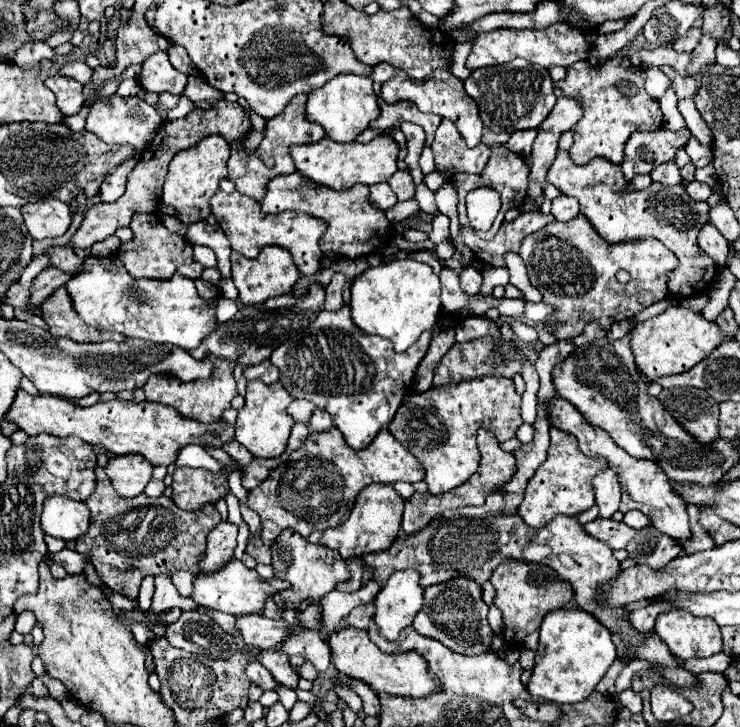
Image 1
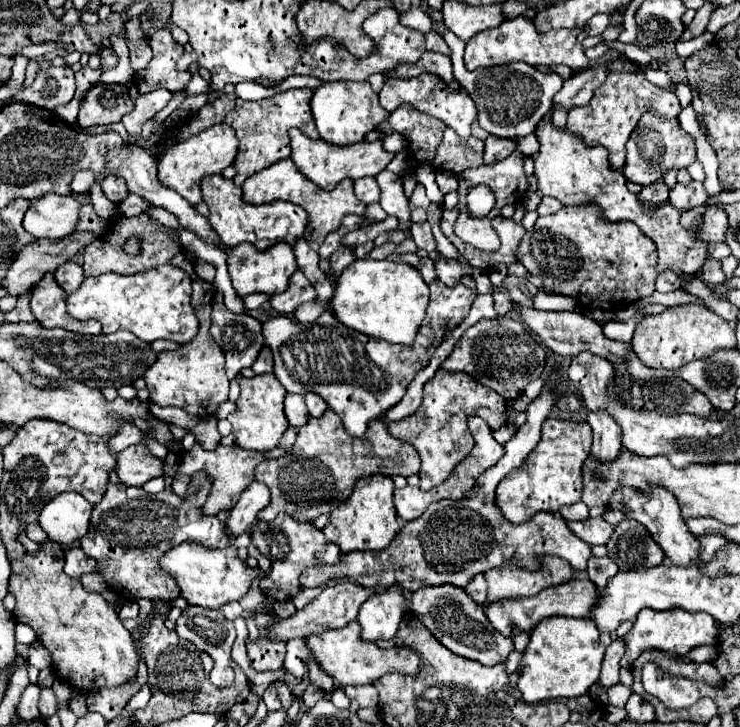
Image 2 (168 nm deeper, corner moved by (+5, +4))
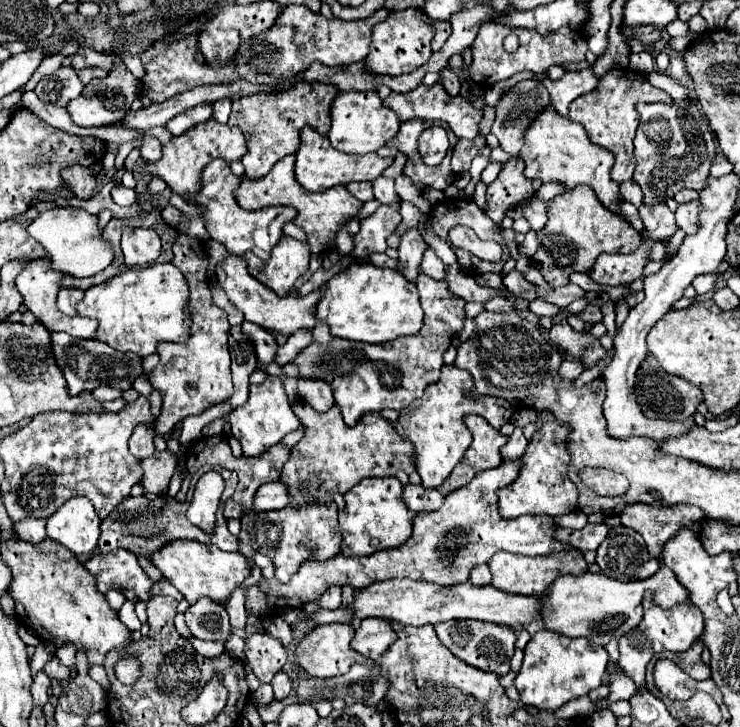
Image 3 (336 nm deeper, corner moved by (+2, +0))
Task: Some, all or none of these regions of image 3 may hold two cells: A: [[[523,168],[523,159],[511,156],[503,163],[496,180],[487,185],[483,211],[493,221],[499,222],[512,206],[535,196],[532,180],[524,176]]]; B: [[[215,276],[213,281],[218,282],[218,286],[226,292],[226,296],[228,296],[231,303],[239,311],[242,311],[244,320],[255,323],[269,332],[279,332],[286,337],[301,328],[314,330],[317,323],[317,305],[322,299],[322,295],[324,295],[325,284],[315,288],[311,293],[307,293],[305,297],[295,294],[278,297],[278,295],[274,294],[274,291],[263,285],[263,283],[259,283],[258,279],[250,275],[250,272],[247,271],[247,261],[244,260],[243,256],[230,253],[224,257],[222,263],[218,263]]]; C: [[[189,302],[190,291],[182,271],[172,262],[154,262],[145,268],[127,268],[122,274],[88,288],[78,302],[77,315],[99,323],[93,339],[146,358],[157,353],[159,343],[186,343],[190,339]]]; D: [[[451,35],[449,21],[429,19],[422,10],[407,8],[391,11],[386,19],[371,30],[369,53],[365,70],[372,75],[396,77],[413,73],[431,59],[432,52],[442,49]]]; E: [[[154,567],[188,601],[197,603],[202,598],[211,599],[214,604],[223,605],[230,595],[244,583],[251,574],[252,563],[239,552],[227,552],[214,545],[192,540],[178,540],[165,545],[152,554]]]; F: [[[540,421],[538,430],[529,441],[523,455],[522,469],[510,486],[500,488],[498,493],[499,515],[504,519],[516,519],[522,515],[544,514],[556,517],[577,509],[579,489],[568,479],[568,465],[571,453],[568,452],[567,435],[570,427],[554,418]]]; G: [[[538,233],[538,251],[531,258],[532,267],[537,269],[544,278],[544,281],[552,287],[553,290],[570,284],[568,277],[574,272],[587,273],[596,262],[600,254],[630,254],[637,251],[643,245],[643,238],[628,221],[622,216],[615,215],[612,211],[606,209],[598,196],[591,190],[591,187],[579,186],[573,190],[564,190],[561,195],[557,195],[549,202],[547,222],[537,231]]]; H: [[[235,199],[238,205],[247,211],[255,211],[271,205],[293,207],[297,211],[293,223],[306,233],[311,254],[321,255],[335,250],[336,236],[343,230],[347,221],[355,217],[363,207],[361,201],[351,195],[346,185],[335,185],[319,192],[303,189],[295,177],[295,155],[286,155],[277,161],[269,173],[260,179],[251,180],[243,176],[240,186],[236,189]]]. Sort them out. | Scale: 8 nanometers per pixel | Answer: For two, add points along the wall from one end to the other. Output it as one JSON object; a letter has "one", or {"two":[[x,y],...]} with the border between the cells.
{"A":"one","B":"one","C":"one","D":{"two":[[429,19],[429,25],[433,30],[433,37],[430,41],[430,47],[433,51]]},"E":"one","F":"one","G":"one","H":"one"}

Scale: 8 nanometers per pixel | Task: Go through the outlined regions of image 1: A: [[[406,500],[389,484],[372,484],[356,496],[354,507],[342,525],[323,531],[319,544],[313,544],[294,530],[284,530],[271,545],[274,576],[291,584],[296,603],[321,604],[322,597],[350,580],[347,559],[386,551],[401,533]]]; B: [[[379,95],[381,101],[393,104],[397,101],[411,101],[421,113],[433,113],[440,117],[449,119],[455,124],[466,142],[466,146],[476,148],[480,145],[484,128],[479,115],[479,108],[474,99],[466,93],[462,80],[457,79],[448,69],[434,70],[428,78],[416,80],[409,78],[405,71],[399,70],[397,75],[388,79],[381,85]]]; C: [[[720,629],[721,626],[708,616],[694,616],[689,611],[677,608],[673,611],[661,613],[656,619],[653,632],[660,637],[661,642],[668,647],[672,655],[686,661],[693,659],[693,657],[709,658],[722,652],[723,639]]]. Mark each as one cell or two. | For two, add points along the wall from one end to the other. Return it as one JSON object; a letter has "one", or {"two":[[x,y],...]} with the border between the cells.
{"A":{"two":[[319,544],[324,544],[335,550],[346,560]]},"B":"one","C":"one"}

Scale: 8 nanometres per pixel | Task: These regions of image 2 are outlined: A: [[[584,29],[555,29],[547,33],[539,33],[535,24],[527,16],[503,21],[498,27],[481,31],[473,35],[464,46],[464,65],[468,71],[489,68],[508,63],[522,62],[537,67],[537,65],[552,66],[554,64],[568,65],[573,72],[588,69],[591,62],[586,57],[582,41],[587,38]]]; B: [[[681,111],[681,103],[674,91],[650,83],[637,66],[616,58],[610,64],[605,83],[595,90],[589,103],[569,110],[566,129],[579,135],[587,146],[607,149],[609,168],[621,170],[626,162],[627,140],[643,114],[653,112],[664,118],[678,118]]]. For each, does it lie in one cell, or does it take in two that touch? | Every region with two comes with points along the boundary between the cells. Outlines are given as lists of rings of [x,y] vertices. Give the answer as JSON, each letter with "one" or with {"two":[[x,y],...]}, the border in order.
{"A":"one","B":"one"}

